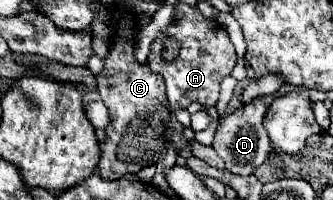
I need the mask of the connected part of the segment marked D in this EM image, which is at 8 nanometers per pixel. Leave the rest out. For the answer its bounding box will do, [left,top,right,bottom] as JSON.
[213,98,273,176]

